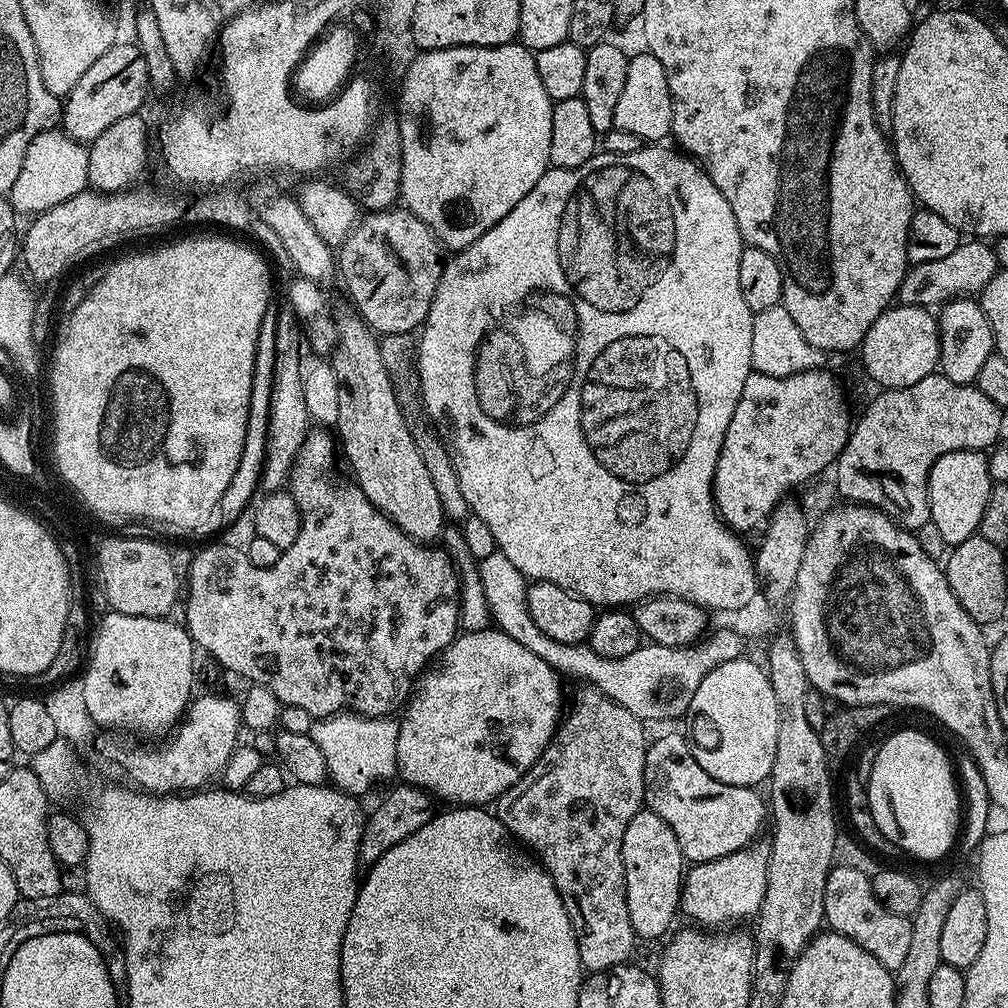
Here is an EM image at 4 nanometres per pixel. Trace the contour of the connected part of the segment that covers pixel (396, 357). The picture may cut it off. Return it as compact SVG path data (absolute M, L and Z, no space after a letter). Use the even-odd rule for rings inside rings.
M411 332L390 334L389 336L381 335L379 342L382 350L382 363L386 365L386 370L390 374L390 382L396 388L398 406L410 426L410 434L414 434L414 446L418 446L418 454L422 454L422 462L426 462L426 471L430 473L430 479L434 481L434 491L438 494L438 502L442 502L444 515L449 521L460 522L469 515L469 511L466 498L462 495L462 486L458 486L458 474L456 467L452 464L452 453L444 441L436 435L431 423L422 419L422 412L419 408L420 400L417 389L414 387L416 341L417 337Z

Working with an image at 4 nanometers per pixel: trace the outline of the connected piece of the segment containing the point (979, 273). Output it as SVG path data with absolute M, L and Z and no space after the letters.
M968 238L957 246L947 258L937 258L935 262L912 264L904 281L900 283L899 303L921 306L943 306L949 300L972 298L984 291L998 271L996 250L991 243L980 238Z

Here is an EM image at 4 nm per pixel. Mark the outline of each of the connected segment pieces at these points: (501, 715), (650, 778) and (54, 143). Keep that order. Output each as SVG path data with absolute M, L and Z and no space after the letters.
M489 626L480 632L461 631L435 661L420 673L398 723L396 771L399 779L449 800L452 806L488 806L534 766L562 719L562 676L525 646Z
M683 735L660 736L648 745L644 802L647 811L658 814L658 818L674 830L685 861L707 864L709 860L749 847L763 828L765 831L770 816L765 797L763 800L756 792L759 791L755 787L743 788L710 778L710 774L698 766L692 747Z
M60 130L40 132L30 146L26 146L22 166L16 172L14 186L7 195L8 201L21 217L35 218L41 212L58 206L58 202L66 202L66 198L74 198L86 191L89 187L88 166L88 150L81 141L70 139Z

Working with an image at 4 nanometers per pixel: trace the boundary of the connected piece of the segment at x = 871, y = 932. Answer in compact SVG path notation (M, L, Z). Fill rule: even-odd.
M837 863L828 872L824 895L824 924L831 931L862 946L866 954L874 954L874 958L878 958L878 962L882 962L882 966L886 966L893 974L898 966L902 966L910 947L911 919L886 910L886 906L882 906L882 902L878 902L874 894L871 875L852 864Z

